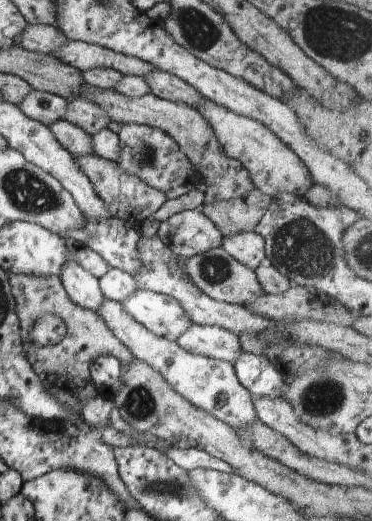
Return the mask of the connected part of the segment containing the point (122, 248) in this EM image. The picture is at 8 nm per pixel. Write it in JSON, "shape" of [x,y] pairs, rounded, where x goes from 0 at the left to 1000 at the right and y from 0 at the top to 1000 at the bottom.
{"shape":[[[309,417],[263,422],[228,418],[223,438],[239,447],[226,470],[272,489],[298,514],[320,514],[355,530],[379,516],[379,501],[374,501],[374,486],[368,486],[368,464],[382,457],[374,428],[355,422],[323,422]]]}

